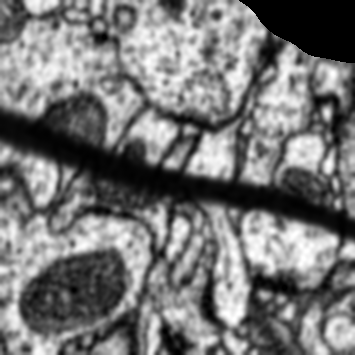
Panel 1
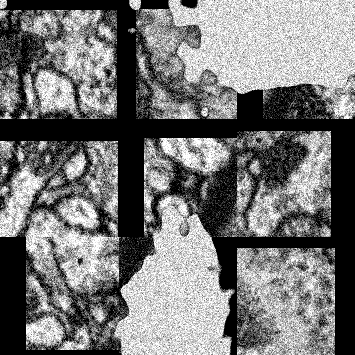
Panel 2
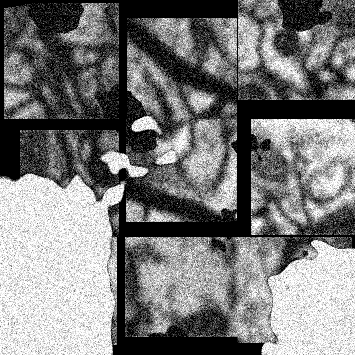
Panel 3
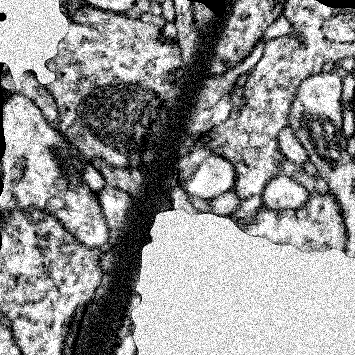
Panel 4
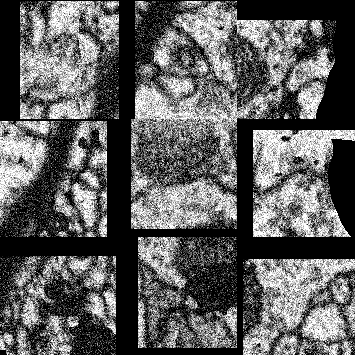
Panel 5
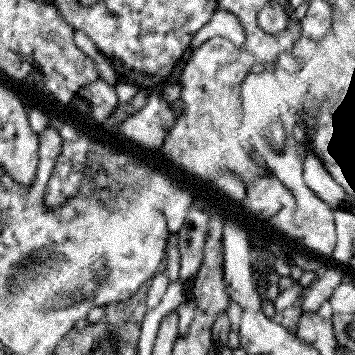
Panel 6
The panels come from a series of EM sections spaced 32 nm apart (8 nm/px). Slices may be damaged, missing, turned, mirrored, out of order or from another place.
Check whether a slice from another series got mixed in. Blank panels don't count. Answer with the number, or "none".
3

